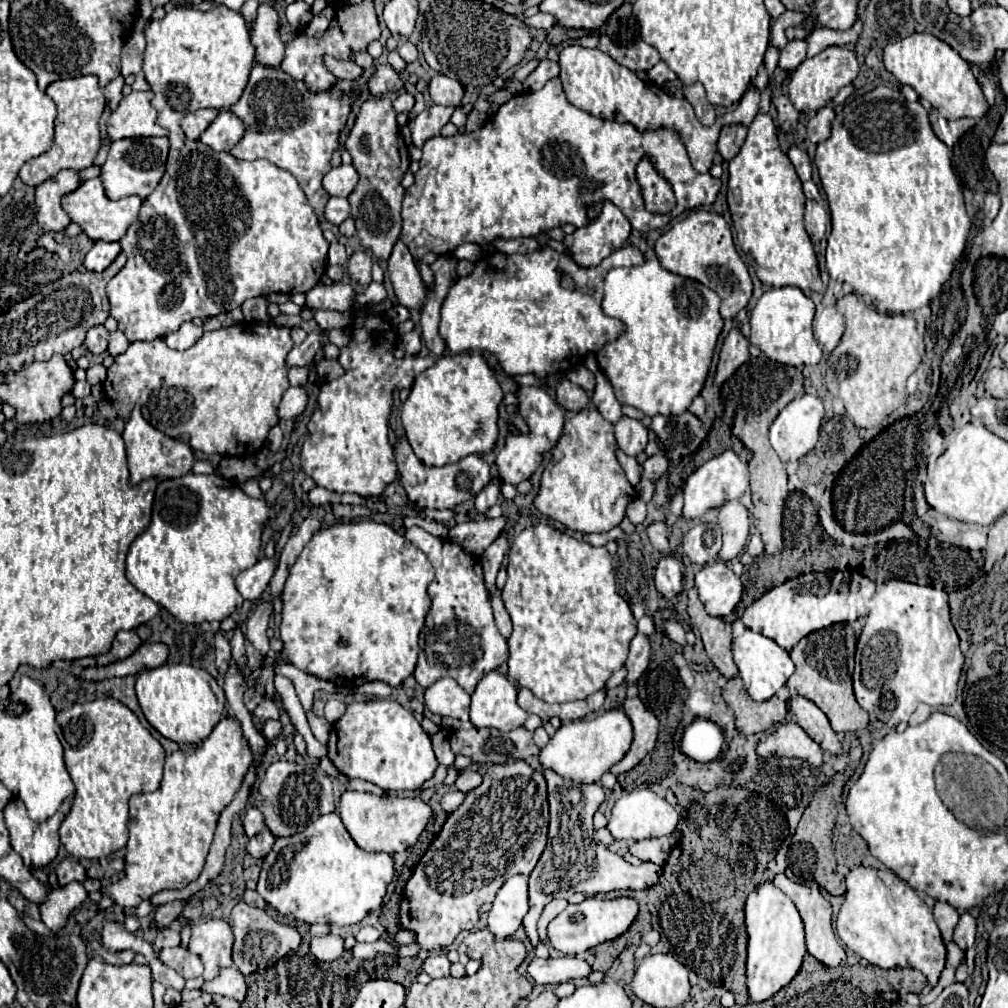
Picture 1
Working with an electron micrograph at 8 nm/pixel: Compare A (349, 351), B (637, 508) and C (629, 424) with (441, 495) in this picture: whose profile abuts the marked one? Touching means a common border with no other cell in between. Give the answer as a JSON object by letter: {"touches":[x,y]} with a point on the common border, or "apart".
{"A":{"touches":[396,461]},"B":"apart","C":"apart"}

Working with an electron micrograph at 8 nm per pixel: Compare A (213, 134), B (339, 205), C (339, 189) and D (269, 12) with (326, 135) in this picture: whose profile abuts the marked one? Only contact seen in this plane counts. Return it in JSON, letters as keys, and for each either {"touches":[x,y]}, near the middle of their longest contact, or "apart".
{"A":{"touches":[242,123]},"B":{"touches":[325,215]},"C":{"touches":[322,180]},"D":{"touches":[266,64]}}

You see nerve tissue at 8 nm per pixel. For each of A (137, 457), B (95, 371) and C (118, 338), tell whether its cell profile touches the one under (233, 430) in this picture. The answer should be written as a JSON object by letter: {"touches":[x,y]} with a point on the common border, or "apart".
{"A":{"touches":[158,428]},"B":{"touches":[106,376]},"C":{"touches":[123,351]}}

